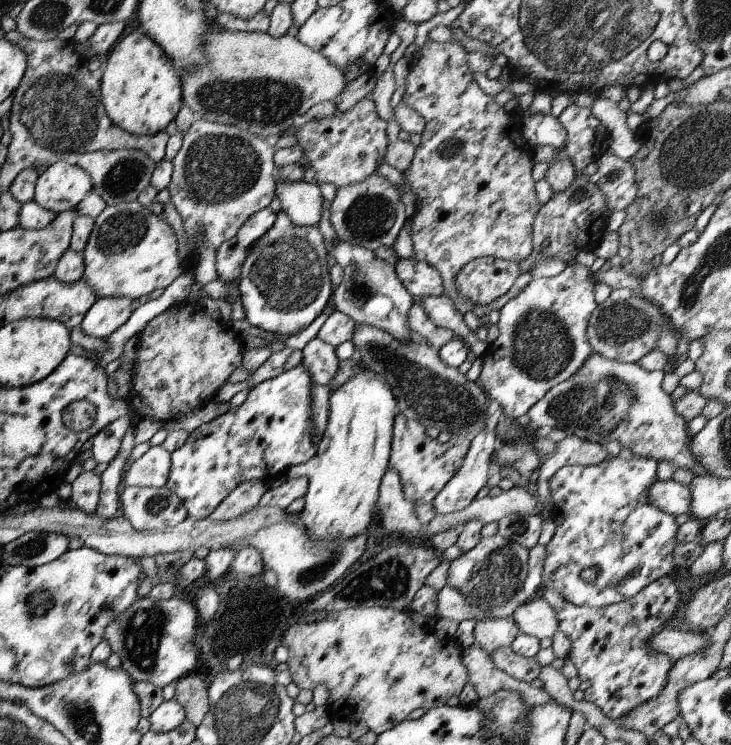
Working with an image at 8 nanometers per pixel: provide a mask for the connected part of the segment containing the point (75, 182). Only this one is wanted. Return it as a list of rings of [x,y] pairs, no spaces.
[[[65,160],[55,162],[43,170],[35,182],[33,202],[51,210],[55,214],[75,210],[85,194],[91,190],[89,174],[75,166],[69,166]]]

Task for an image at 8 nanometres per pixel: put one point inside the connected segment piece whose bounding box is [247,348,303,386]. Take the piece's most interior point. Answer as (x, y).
(284, 360)

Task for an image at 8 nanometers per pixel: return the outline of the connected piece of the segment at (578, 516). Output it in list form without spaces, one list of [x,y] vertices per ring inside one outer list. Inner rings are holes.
[[[633,456],[629,460],[611,458],[597,466],[563,466],[553,474],[549,480],[551,502],[555,508],[551,518],[557,524],[557,532],[545,546],[545,560],[541,566],[543,590],[555,590],[575,606],[603,608],[627,602],[659,576],[675,574],[673,550],[677,546],[675,534],[679,526],[673,520],[675,516],[661,512],[647,500],[647,488],[657,480],[655,468],[657,462],[653,458]],[[589,566],[597,568],[597,580],[593,584],[585,584],[579,578],[579,572]]]

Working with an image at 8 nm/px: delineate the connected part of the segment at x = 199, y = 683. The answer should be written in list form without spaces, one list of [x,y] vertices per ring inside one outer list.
[[[195,674],[181,676],[177,680],[173,698],[185,708],[187,720],[197,728],[209,710],[209,692],[205,690],[203,680]]]

